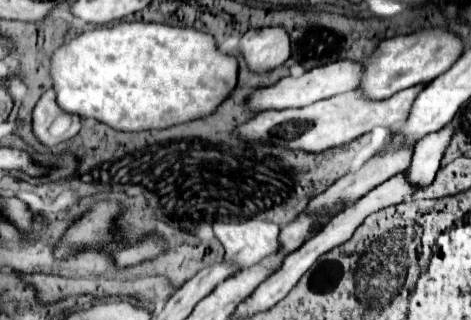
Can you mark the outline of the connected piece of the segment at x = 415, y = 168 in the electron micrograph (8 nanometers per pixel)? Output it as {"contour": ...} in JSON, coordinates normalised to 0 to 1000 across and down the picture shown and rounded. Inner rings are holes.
{"contour":[[[938,400],[934,413],[917,413],[900,425],[875,481],[875,506],[858,544],[875,556],[875,569],[892,569],[892,581],[917,575],[926,538],[934,531],[934,500],[938,481],[960,431],[960,400]]]}

